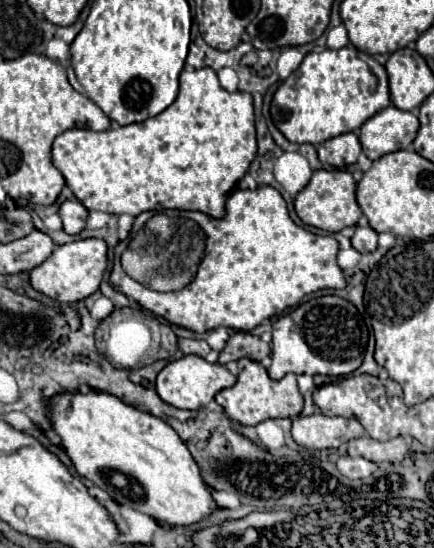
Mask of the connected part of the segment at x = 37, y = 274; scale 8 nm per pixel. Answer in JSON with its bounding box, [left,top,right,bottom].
[31,238,107,302]

